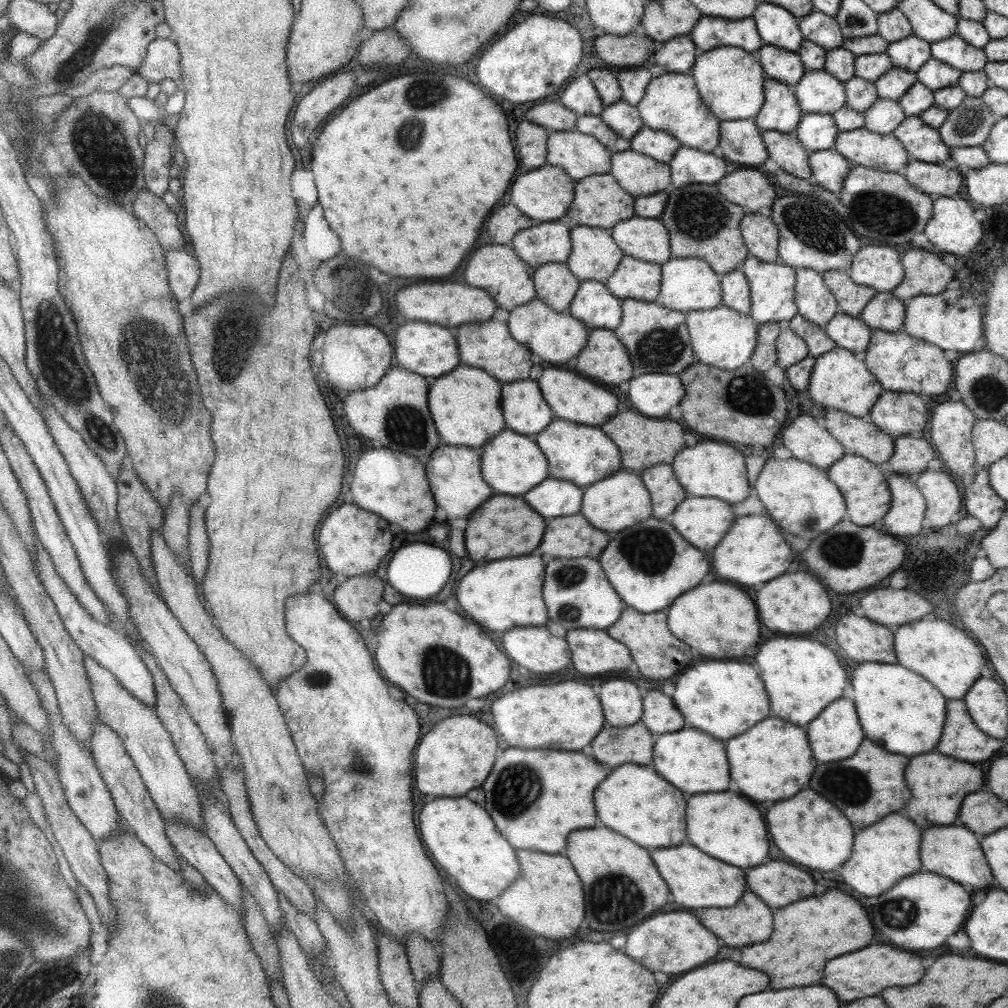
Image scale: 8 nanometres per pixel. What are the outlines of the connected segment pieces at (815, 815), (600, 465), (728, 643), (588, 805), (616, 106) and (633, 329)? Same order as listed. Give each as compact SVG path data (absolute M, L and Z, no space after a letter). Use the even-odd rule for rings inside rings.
M805 788L797 792L793 798L775 802L765 812L767 832L777 844L777 848L795 864L807 866L811 870L835 870L839 868L851 854L853 828L845 820L845 816L825 798L813 794L813 790Z
M553 418L541 432L535 435L535 442L545 454L551 478L567 480L582 489L621 470L617 445L613 444L599 427Z
M699 584L681 594L667 609L669 632L687 646L711 658L737 658L759 642L759 616L753 600L731 584Z
M507 748L501 752L501 756L495 758L495 766L491 770L491 774L485 780L485 786L481 784L481 788L485 790L485 810L491 816L491 820L495 822L495 828L501 832L501 836L513 846L513 848L525 848L537 852L545 852L545 854L563 854L565 856L565 838L567 834L577 828L591 828L595 818L595 808L593 808L593 790L595 786L609 774L609 766L603 766L599 762L595 762L593 758L587 758L581 752L565 752L565 750L521 750L521 748Z
M623 101L609 104L600 117L615 135L621 135L629 140L644 126L641 117L638 116L637 108Z
M627 298L621 302L621 322L613 330L617 339L627 349L633 362L633 377L647 372L678 374L690 364L697 363L691 348L685 315L678 310L669 310L657 303Z

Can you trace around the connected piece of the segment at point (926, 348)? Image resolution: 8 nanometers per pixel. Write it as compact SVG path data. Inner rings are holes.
M872 329L869 346L862 359L883 390L933 396L943 394L953 380L952 362L943 357L943 351L924 340L909 336L905 330L889 332Z

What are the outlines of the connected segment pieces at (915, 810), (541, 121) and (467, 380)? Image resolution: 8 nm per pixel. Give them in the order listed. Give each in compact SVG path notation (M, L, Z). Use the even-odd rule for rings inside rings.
M929 752L921 756L913 756L909 766L905 768L905 782L911 788L913 796L905 804L905 814L913 820L921 830L929 826L947 826L957 818L961 800L965 794L975 792L983 784L983 772L969 762L961 762L939 752Z
M543 102L539 106L533 106L525 114L525 120L541 126L547 132L574 130L576 117L571 110L565 109L557 102Z
M461 366L449 374L437 378L429 388L429 410L441 440L449 446L483 446L497 436L503 428L503 416L499 406L499 382L483 370Z

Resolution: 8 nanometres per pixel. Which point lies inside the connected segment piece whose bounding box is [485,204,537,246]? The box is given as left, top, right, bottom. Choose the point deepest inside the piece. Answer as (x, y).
(503, 224)

